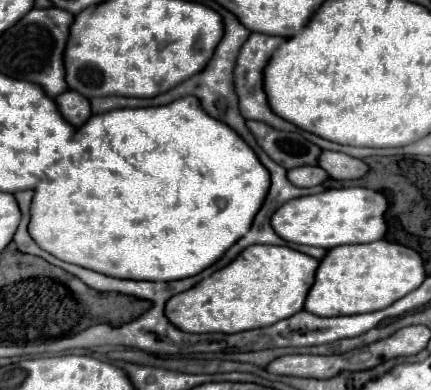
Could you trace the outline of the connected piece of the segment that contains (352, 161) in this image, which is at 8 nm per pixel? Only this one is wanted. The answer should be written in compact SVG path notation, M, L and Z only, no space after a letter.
M322 151L318 165L334 179L358 179L368 171L368 167L360 159L334 151Z

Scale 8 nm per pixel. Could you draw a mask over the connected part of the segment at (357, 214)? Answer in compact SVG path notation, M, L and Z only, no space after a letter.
M364 187L330 189L324 193L290 199L288 203L276 209L276 213L270 217L270 225L284 241L332 249L336 245L370 243L382 239L386 235L386 209L388 201L378 191Z

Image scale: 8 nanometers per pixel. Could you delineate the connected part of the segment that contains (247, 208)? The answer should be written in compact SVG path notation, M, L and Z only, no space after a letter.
M180 97L168 105L160 107L142 107L142 109L112 109L100 115L92 115L84 125L74 127L72 139L64 145L64 149L54 157L54 165L40 171L40 183L34 189L36 197L32 197L30 205L30 223L28 233L30 237L50 255L54 255L60 261L80 265L84 269L118 277L118 279L136 279L136 281L174 281L184 279L200 273L202 269L210 267L228 247L232 247L252 225L252 219L256 211L260 209L260 203L264 201L268 187L270 187L270 175L266 167L258 161L256 153L232 131L230 127L224 127L220 121L212 119L210 115L204 115L200 111L200 103L192 97Z

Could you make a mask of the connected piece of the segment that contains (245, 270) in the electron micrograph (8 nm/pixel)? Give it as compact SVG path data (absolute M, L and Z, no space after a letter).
M250 245L224 269L214 271L210 277L202 279L192 289L170 297L166 303L168 311L164 309L164 315L168 317L172 325L182 327L182 331L186 333L240 333L240 331L250 331L264 325L274 325L280 319L286 319L292 313L304 309L306 291L314 283L316 267L318 267L318 261L314 257L308 257L290 247Z

